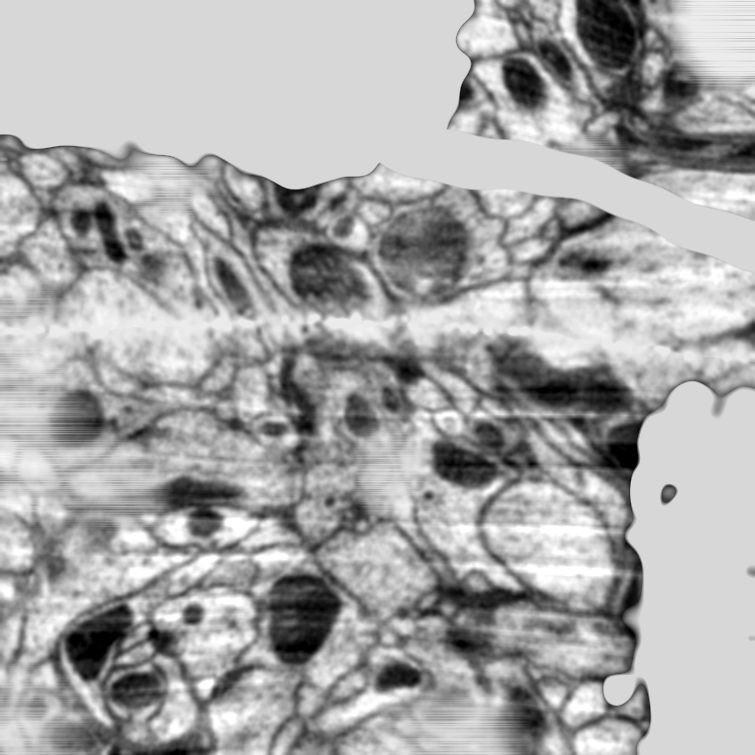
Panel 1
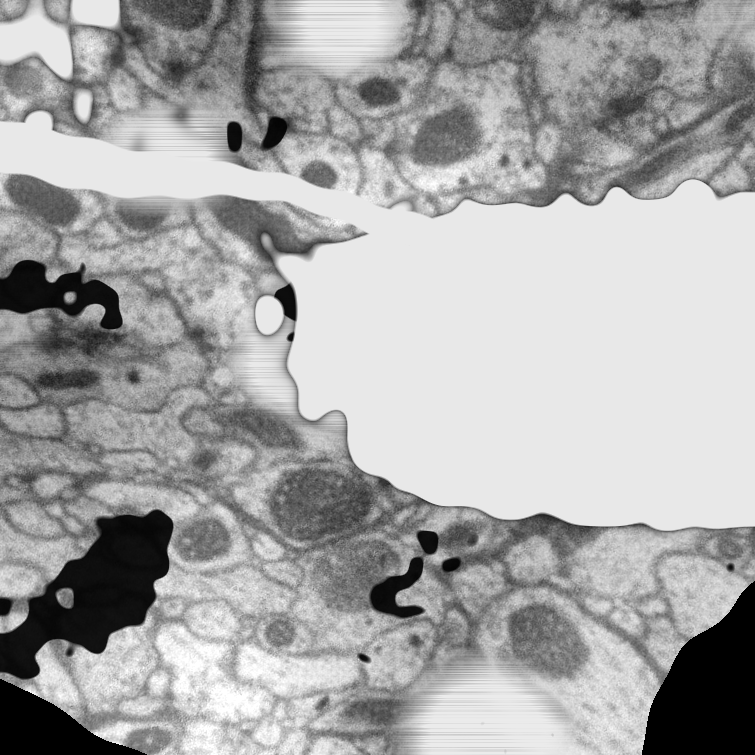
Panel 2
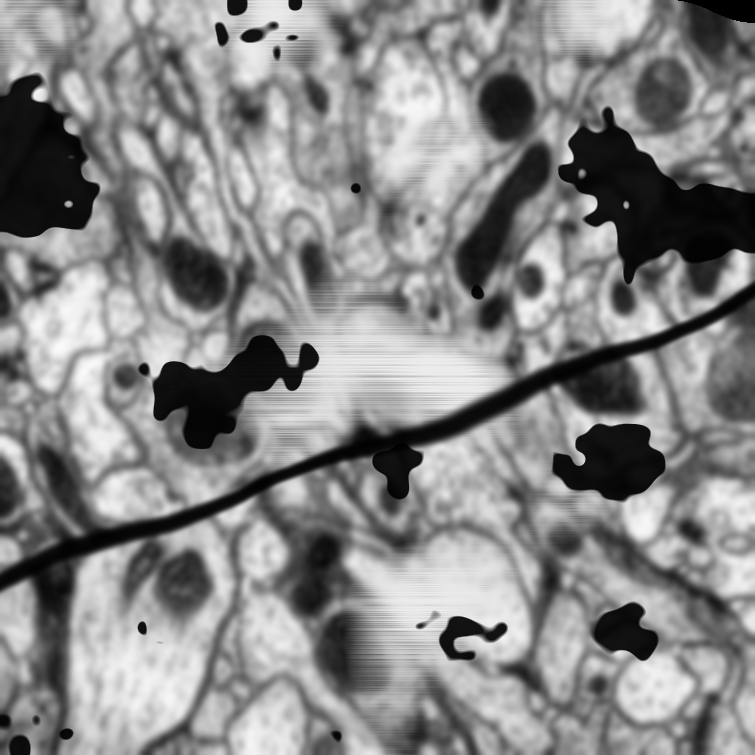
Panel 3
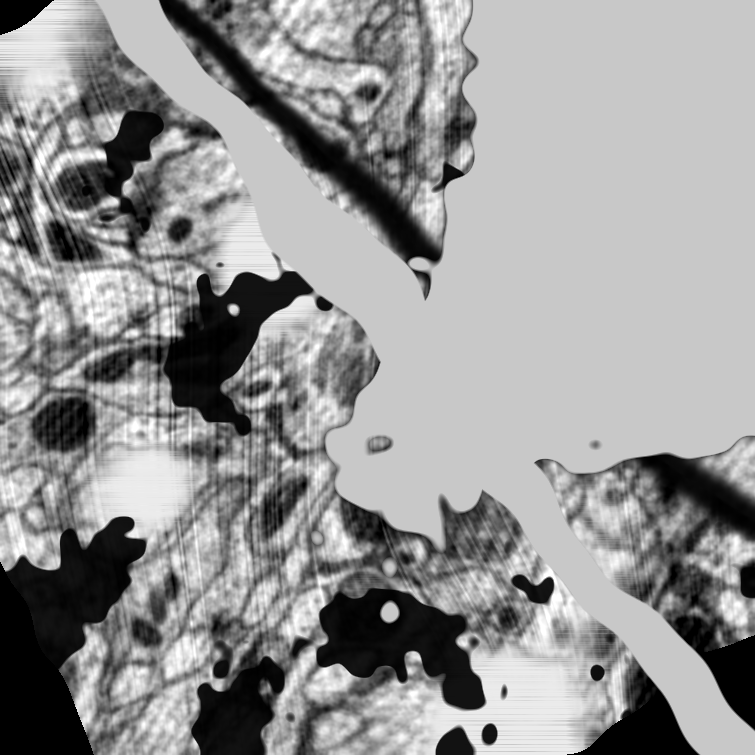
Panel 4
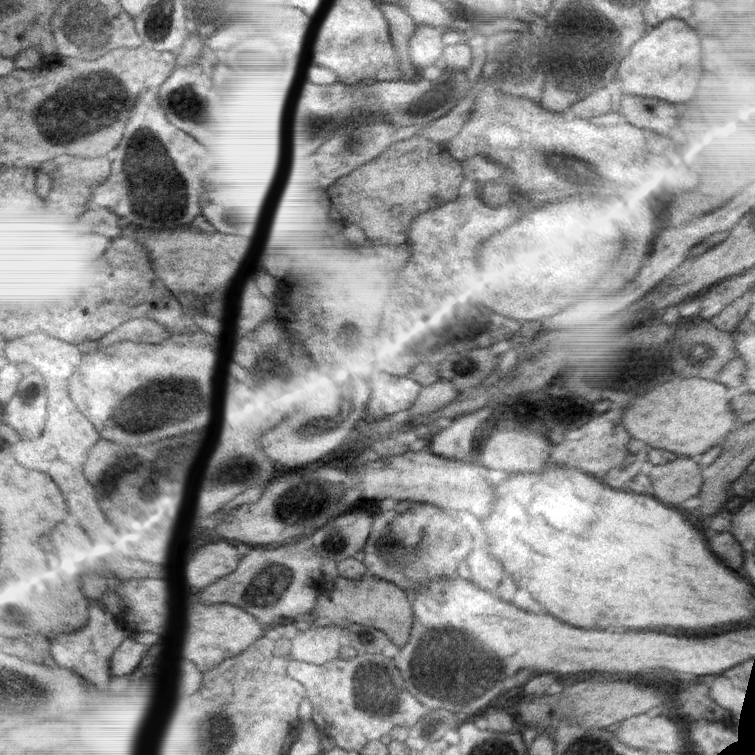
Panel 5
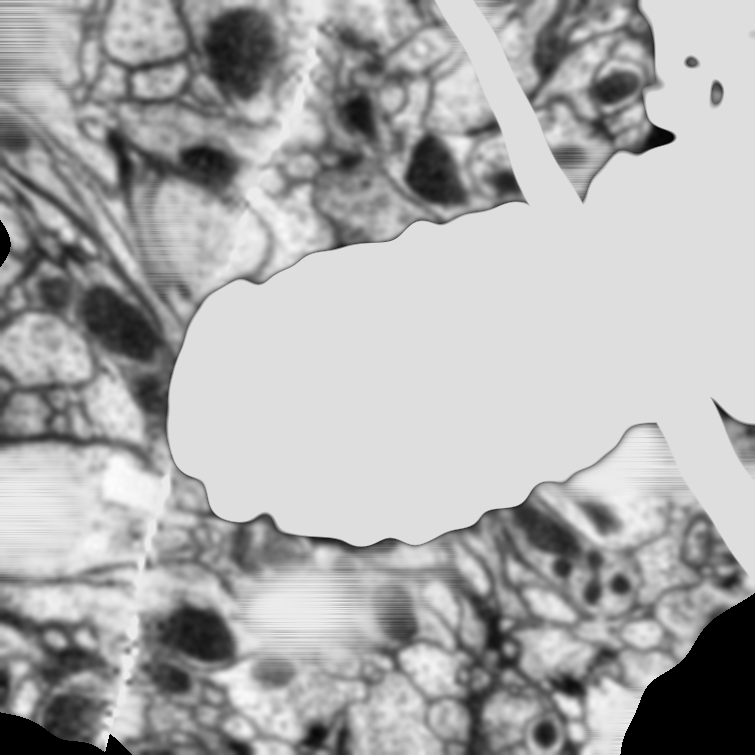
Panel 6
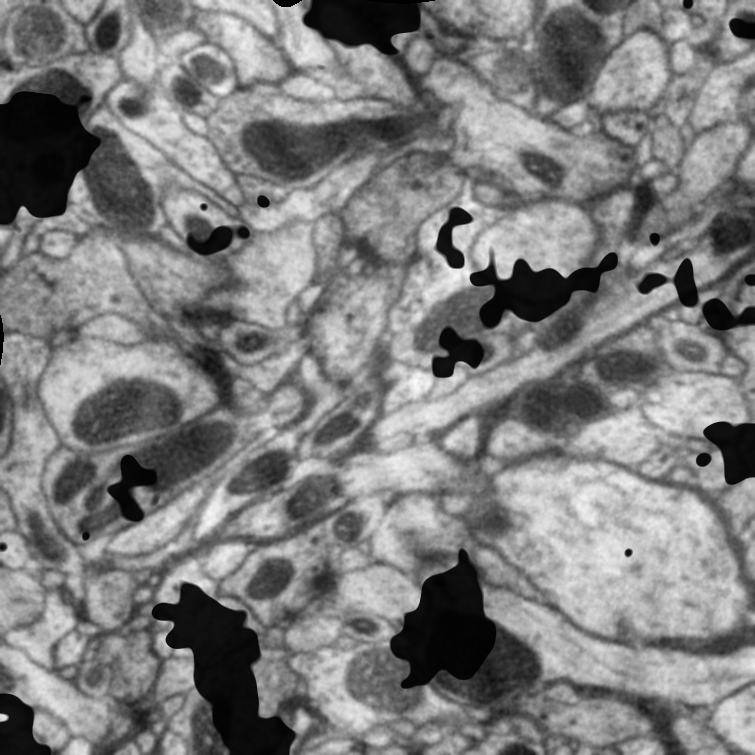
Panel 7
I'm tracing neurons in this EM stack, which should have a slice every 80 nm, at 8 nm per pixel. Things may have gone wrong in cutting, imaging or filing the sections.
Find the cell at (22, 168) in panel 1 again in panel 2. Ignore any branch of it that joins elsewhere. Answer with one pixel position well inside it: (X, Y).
(8, 391)

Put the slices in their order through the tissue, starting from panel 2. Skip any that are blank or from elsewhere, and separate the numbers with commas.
2, 3, 4, 1, 6, 5, 7

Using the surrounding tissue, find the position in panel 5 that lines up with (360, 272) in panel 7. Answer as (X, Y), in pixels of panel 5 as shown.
(340, 251)

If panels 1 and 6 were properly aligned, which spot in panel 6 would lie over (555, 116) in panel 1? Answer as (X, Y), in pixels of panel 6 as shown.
(166, 613)

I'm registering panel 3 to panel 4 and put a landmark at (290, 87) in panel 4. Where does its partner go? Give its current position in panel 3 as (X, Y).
(689, 454)

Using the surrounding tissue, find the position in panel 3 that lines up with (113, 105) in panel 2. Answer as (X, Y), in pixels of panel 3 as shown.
(548, 62)

